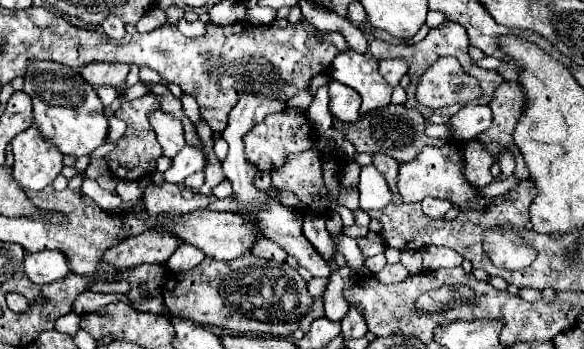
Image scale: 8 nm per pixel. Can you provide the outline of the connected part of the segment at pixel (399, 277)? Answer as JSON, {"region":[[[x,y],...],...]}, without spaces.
{"region":[[[386,264],[380,272],[374,274],[376,280],[380,280],[382,284],[394,284],[394,282],[402,282],[408,278],[408,270],[402,264]]]}

